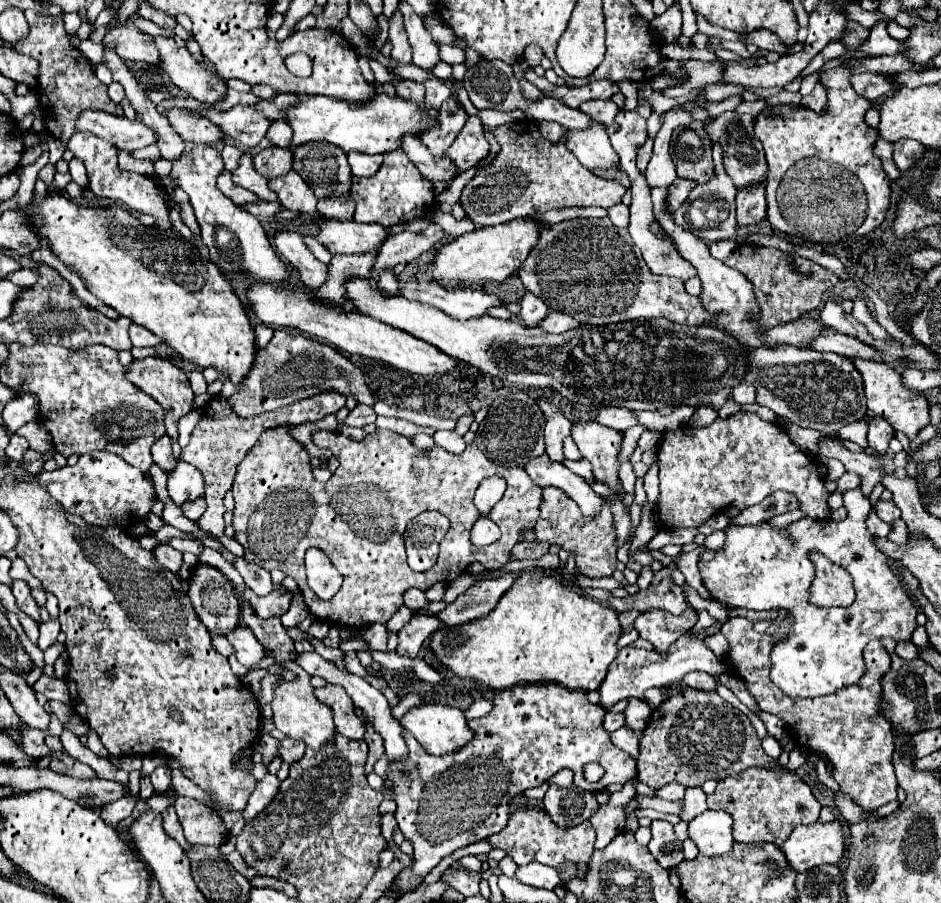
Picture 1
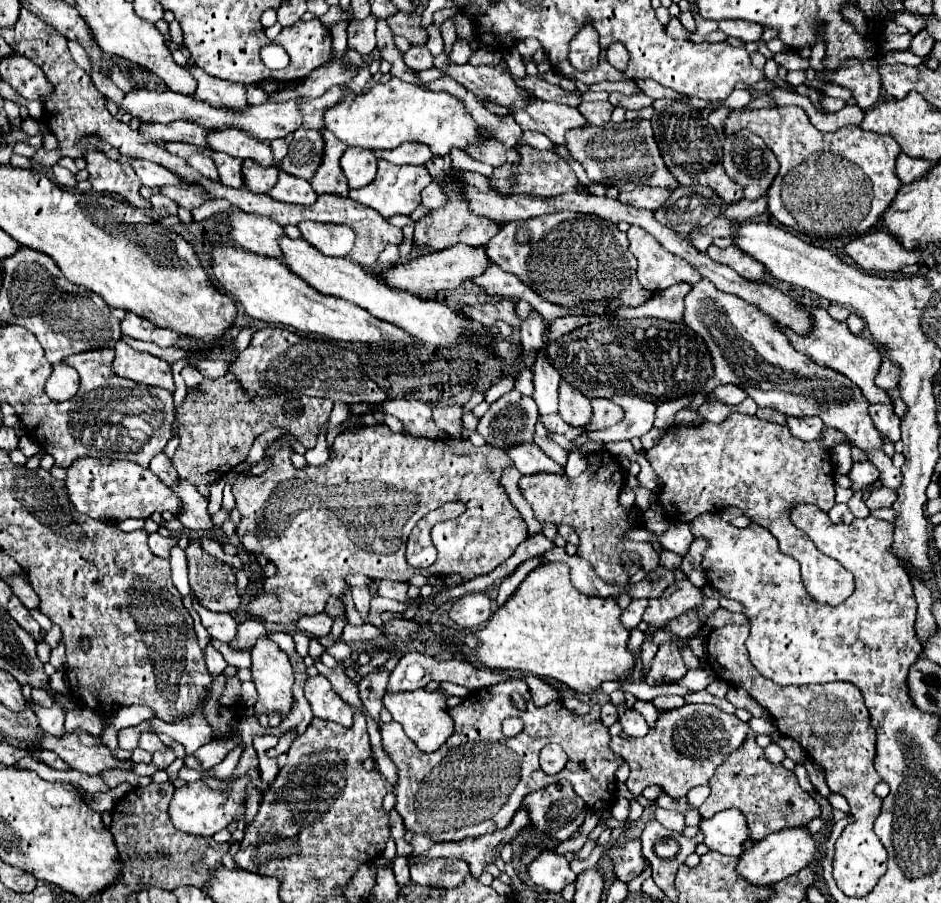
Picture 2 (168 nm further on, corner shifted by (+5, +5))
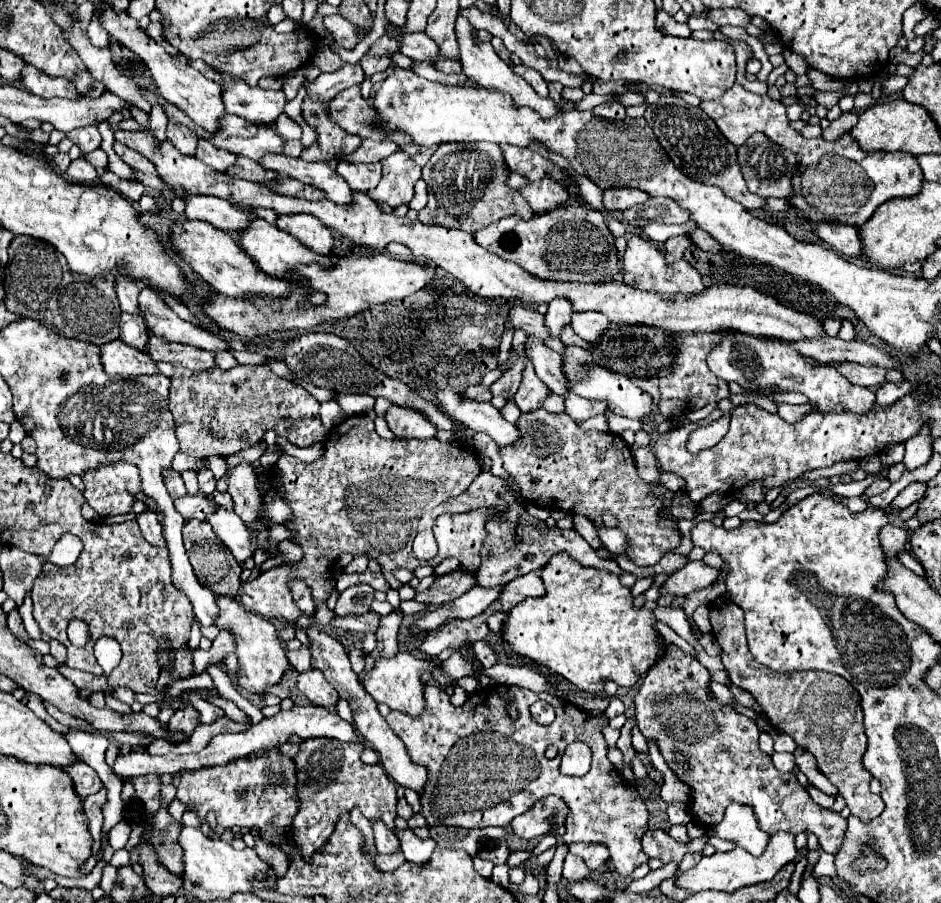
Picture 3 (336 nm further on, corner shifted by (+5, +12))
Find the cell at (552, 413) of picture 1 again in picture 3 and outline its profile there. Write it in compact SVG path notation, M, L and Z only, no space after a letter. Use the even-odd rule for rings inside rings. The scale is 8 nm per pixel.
M555 298L549 302L545 324L547 328L551 328L551 340L545 340L545 344L555 352L565 350L565 344L561 342L561 330L567 322L571 322L571 314L573 314L573 306L569 298Z

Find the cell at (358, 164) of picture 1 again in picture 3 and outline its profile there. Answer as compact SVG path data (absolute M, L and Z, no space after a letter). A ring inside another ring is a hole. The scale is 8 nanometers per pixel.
M339 164L337 172L355 192L369 192L381 180L381 164Z

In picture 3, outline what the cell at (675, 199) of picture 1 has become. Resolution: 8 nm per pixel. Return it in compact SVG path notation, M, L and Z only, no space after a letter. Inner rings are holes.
M611 188L603 192L603 206L607 210L625 210L645 200L645 192L639 192L637 188Z

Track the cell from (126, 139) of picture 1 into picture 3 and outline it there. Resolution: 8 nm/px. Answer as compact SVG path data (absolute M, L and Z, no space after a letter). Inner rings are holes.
M173 112L173 118L191 130L197 130L201 138L207 138L215 142L219 148L225 148L237 156L247 156L255 162L261 162L265 154L281 154L285 140L265 124L251 124L249 120L243 120L239 116L225 116L223 118L223 132L219 136L207 136L203 130L195 128L187 116L181 112Z

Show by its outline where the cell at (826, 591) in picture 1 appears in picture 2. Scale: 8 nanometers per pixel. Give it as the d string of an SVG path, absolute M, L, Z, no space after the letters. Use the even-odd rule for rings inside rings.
M733 411L723 423L703 423L703 425L673 425L665 431L661 441L647 451L647 461L653 471L661 479L663 487L659 489L659 505L667 513L671 521L691 523L695 517L703 513L717 513L723 507L739 507L745 515L749 515L755 523L769 529L779 539L779 549L785 555L795 557L801 563L801 577L807 593L825 605L843 603L853 591L853 575L839 565L829 555L821 553L807 533L799 531L791 525L789 513L797 505L815 505L821 511L829 511L835 505L835 481L833 481L833 465L831 465L831 447L837 441L847 439L841 431L825 429L823 441L805 443L791 435L785 425L763 421L755 415L741 415Z

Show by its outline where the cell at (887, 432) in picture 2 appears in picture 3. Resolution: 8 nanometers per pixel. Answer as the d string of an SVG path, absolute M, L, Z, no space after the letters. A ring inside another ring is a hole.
M909 380L903 382L885 382L881 384L875 394L877 394L877 404L881 406L891 406L895 400L899 400L901 396L905 396L907 392L913 390L913 384Z

